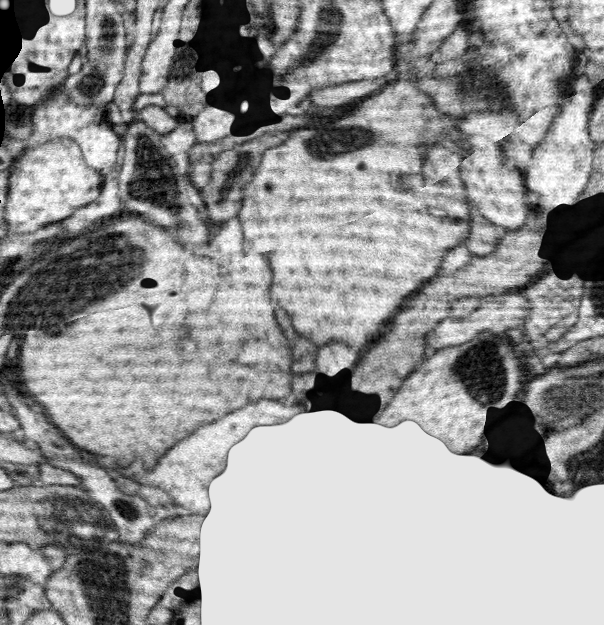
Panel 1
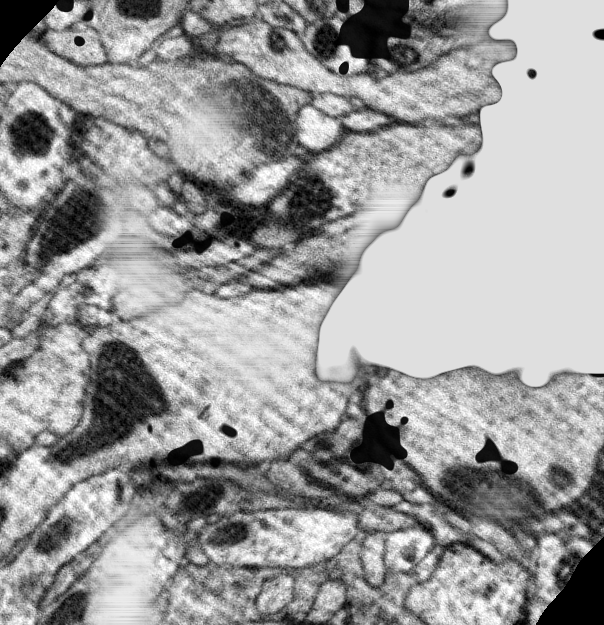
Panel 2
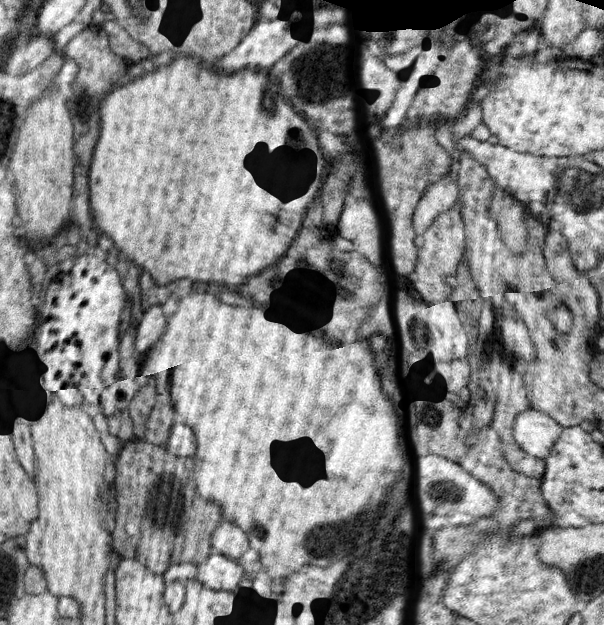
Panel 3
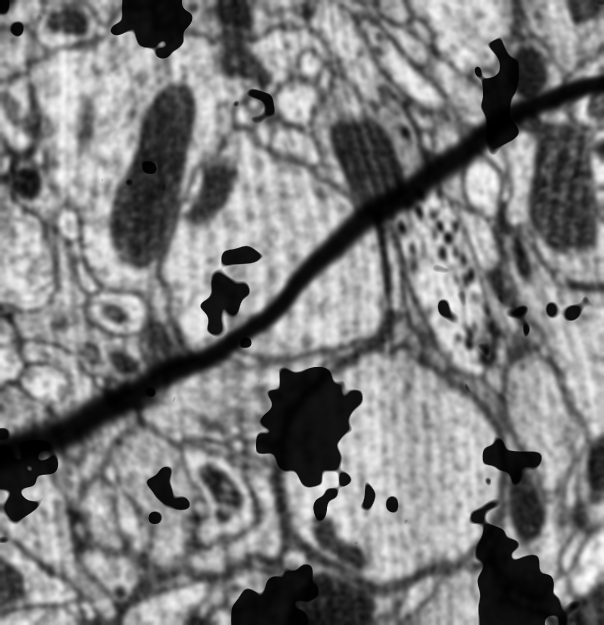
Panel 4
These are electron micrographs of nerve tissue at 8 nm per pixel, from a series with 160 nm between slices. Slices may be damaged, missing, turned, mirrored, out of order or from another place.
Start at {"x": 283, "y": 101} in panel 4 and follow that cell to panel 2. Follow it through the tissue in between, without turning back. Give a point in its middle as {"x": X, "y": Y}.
{"x": 96, "y": 286}

